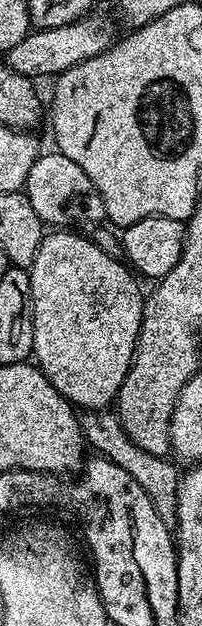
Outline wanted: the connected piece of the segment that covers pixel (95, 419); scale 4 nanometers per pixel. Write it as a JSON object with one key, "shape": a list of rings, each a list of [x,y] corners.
{"shape":[[[110,408],[87,411],[82,414],[81,424],[84,442],[90,448],[92,445],[96,454],[106,457],[108,461],[117,463],[125,471],[129,471],[129,475],[133,475],[133,479],[137,479],[137,483],[141,483],[141,487],[149,495],[153,507],[157,507],[161,511],[175,510],[177,507],[175,495],[179,492],[180,470],[175,470],[170,465],[170,460],[154,457],[149,455],[149,451],[137,447],[137,443],[133,443],[133,439],[129,439],[118,412],[112,411]]]}

